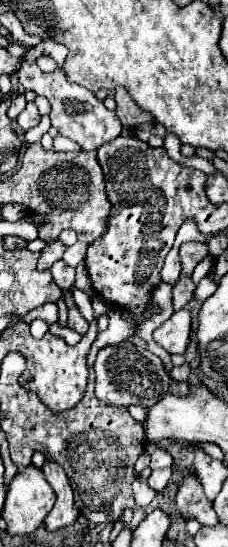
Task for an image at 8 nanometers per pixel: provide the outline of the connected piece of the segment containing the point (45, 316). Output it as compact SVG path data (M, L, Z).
M47 303L19 317L27 324L30 324L37 318L46 321L48 324L52 324L58 321L58 307L55 303Z

